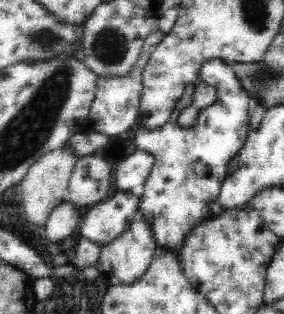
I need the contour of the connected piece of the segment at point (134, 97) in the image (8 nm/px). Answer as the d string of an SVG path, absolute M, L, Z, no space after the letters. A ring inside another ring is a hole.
M158 24L150 31L150 34L143 42L143 52L138 64L124 76L119 77L97 77L96 92L92 101L89 115L86 118L84 127L89 132L98 132L105 135L114 136L130 130L139 120L139 106L142 96L142 72L146 66L146 58L157 44L162 42L165 34L160 31Z

